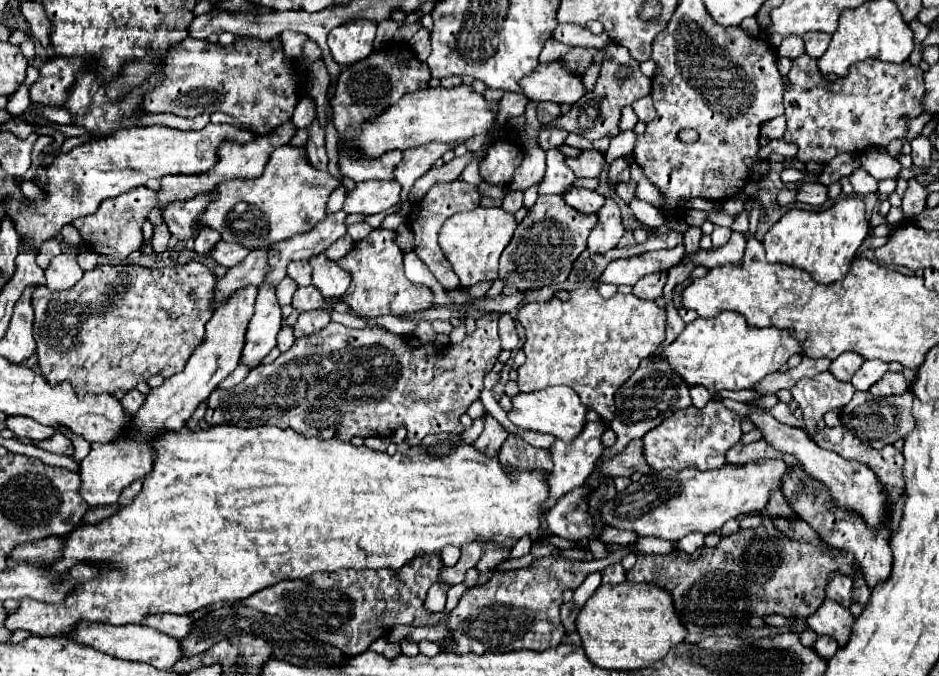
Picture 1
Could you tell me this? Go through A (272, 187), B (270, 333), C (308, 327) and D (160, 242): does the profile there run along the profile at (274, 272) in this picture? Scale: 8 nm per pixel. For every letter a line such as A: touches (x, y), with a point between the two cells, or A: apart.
A: touches (299, 233)
B: touches (268, 285)
C: apart
D: apart

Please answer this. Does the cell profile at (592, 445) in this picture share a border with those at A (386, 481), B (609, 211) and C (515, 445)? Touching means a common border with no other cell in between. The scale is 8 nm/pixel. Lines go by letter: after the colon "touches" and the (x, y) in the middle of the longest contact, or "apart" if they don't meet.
A: touches (546, 494)
B: apart
C: touches (551, 460)

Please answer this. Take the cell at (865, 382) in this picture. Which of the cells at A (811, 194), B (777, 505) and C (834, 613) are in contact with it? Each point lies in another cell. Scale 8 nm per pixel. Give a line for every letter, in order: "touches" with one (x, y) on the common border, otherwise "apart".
A: apart
B: apart
C: apart

